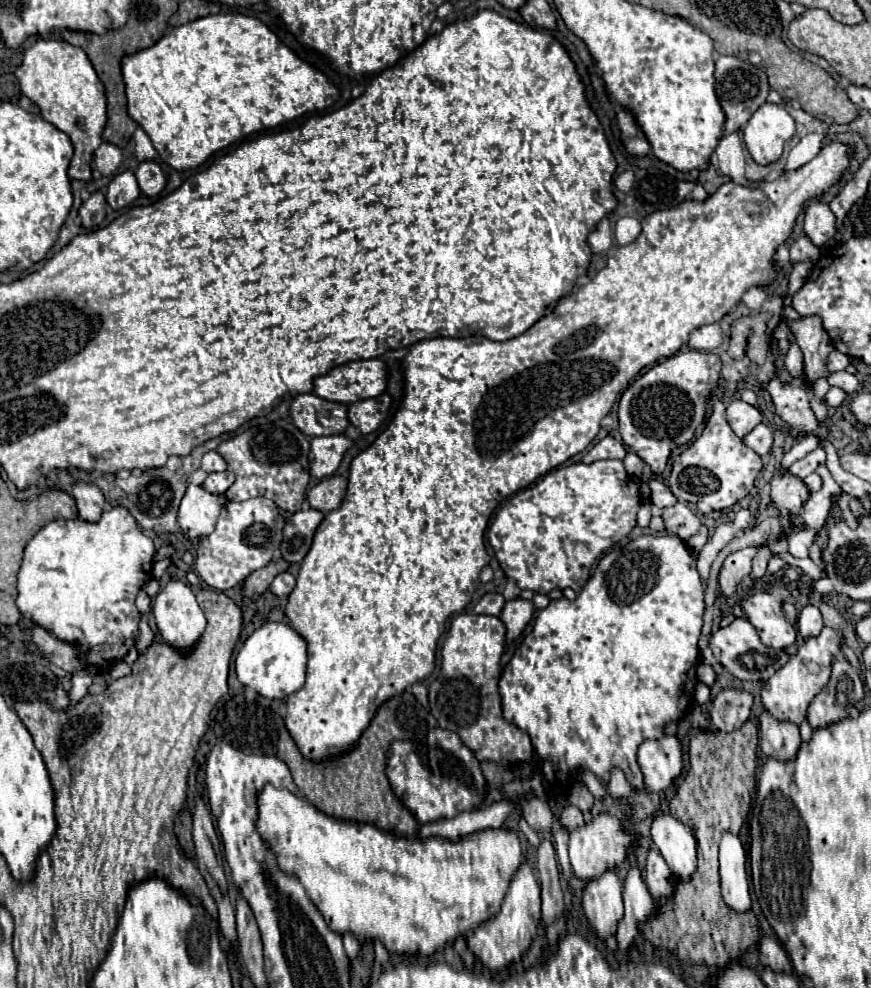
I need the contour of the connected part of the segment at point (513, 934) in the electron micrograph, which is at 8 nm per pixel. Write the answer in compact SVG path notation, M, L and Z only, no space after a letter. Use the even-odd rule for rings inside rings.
M522 862L510 880L510 888L506 892L500 912L468 934L466 938L468 948L482 964L486 964L492 970L508 966L528 950L532 938L536 936L538 920L540 920L540 884L534 878L534 872L528 866L528 862Z

